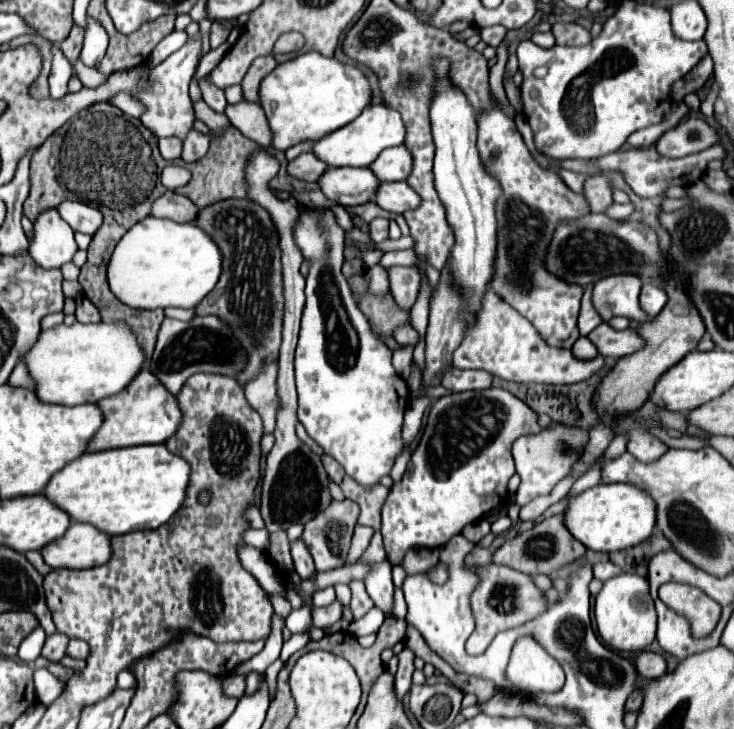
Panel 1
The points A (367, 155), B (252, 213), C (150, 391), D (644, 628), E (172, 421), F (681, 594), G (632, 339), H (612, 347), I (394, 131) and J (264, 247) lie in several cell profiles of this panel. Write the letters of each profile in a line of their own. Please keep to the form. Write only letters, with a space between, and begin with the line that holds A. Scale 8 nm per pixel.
A I
B J
C E
D
F
G H

